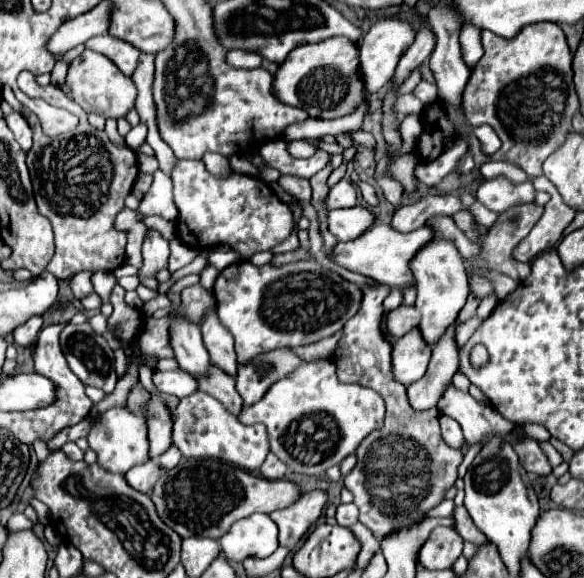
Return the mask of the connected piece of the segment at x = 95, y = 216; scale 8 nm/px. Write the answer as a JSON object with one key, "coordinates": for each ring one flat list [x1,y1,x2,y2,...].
{"coordinates":[[23,71,17,77,17,85,19,89,29,95,29,97,39,97,45,99,47,103,55,105,55,107,63,107,69,109,71,113,75,113,79,117,79,127,77,133,67,133,67,139,49,139,43,133,35,133,35,141,31,151,27,153,27,167,31,173,31,181,33,181,33,189,35,189,35,201,39,211,51,221,53,225,53,233,55,233,55,255,47,265,47,271,53,273,57,279,71,279,75,273,91,269,91,271,113,271,117,267,123,265,125,261,125,245,127,245,127,235,117,231,113,227,115,215,125,207,125,197,131,193,131,187,139,175,139,165,137,165,137,153,131,151,129,147,117,147,111,143,111,139,107,137,105,131,99,129,91,129,89,121,87,121,87,113,75,105,71,99,67,101,67,97,63,95,63,91,55,85,39,85,35,81,35,75,29,71]]}

